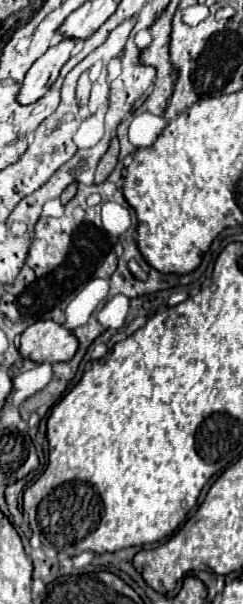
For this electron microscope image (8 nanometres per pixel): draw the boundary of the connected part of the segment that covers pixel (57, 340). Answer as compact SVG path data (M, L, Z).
M41 319L21 333L19 351L23 357L37 363L59 363L73 359L77 347L79 343L73 331L55 323L53 319Z

